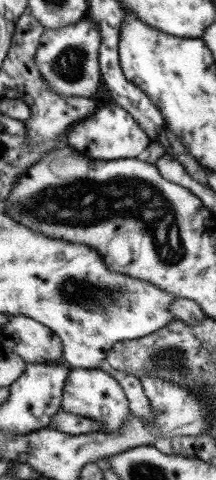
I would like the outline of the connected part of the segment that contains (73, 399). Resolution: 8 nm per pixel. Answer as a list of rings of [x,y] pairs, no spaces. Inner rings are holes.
[[[69,368],[68,377],[62,386],[59,409],[98,422],[101,425],[99,431],[104,433],[118,430],[129,411],[128,400],[118,382],[98,368]]]

